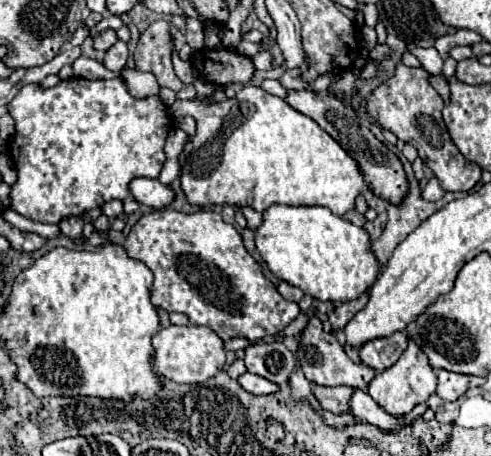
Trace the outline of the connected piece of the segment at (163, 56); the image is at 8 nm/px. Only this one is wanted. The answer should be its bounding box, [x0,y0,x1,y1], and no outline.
[135,22,181,92]

